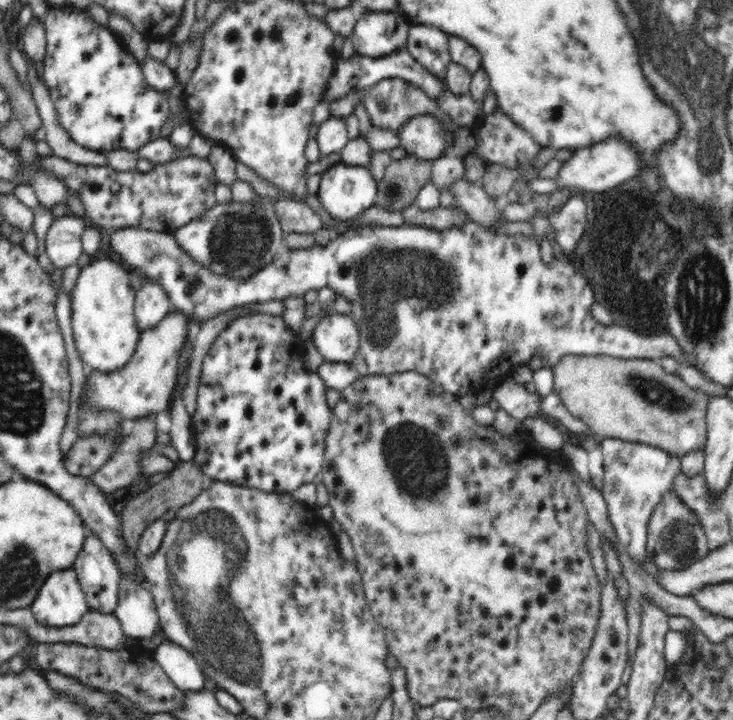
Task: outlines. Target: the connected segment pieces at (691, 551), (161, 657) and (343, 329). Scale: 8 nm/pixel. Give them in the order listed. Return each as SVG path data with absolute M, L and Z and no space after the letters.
M673 490L657 502L648 521L647 532L646 553L649 561L659 570L684 570L710 552L705 531L702 530L695 512L681 501Z
M157 642L155 661L163 668L170 681L182 691L208 690L202 665L191 652L170 642Z
M332 312L318 322L311 339L324 360L350 364L358 356L360 327L354 316Z

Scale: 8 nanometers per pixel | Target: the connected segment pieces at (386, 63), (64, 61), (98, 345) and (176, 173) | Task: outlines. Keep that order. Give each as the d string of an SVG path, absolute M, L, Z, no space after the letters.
M406 48L394 51L390 56L382 56L382 58L370 58L362 55L355 55L348 60L342 58L336 59L334 64L334 72L328 80L326 86L326 94L324 94L324 101L328 103L345 98L353 91L364 91L380 80L387 80L388 78L400 77L408 83L420 88L430 99L433 101L440 98L440 94L444 92L444 88L448 88L445 80L440 81L438 78L430 75L426 68L423 68L416 59L414 59L407 51Z
M75 8L47 10L43 25L47 40L44 84L56 105L60 125L74 142L90 150L110 153L116 148L137 151L144 144L160 138L160 129L171 117L168 96L148 86L141 63L120 47L119 37L98 25L89 14L80 14Z
M96 259L81 268L75 287L71 292L71 328L77 352L86 369L104 373L120 370L132 358L140 333L136 328L134 315L135 291L130 287L129 269L112 260Z
M50 155L42 158L42 166L53 178L61 180L69 192L78 193L85 212L92 217L96 227L106 230L134 227L168 233L188 224L213 208L216 201L215 179L207 159L194 155L170 162L156 164L147 172L138 169L118 171L104 166L78 165L67 159Z

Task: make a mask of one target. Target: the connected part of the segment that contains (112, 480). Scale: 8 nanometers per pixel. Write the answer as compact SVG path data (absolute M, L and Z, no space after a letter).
M154 417L138 418L129 422L127 434L120 446L90 477L104 494L112 494L120 488L130 486L134 478L140 474L139 462L141 454L156 443L156 421Z

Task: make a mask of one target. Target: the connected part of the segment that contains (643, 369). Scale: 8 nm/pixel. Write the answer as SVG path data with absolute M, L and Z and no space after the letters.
M568 354L558 359L553 369L553 389L572 416L582 420L595 434L636 441L661 448L672 455L705 450L705 396L686 385L684 378L662 369L660 361L652 359L623 359L606 354Z

